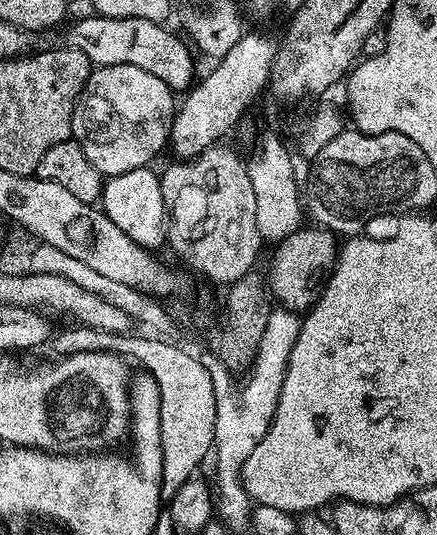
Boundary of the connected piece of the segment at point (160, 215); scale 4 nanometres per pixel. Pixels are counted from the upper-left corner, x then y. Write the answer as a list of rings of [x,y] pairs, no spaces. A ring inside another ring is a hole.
[[[142,166],[133,168],[133,172],[110,175],[103,183],[101,197],[101,209],[104,214],[109,216],[109,220],[113,220],[113,224],[117,224],[117,228],[121,228],[121,232],[125,232],[125,236],[129,236],[129,240],[148,248],[155,248],[154,246],[164,245],[167,242],[167,216],[169,213],[169,208],[161,196],[160,175],[154,174],[153,171],[154,169]]]

